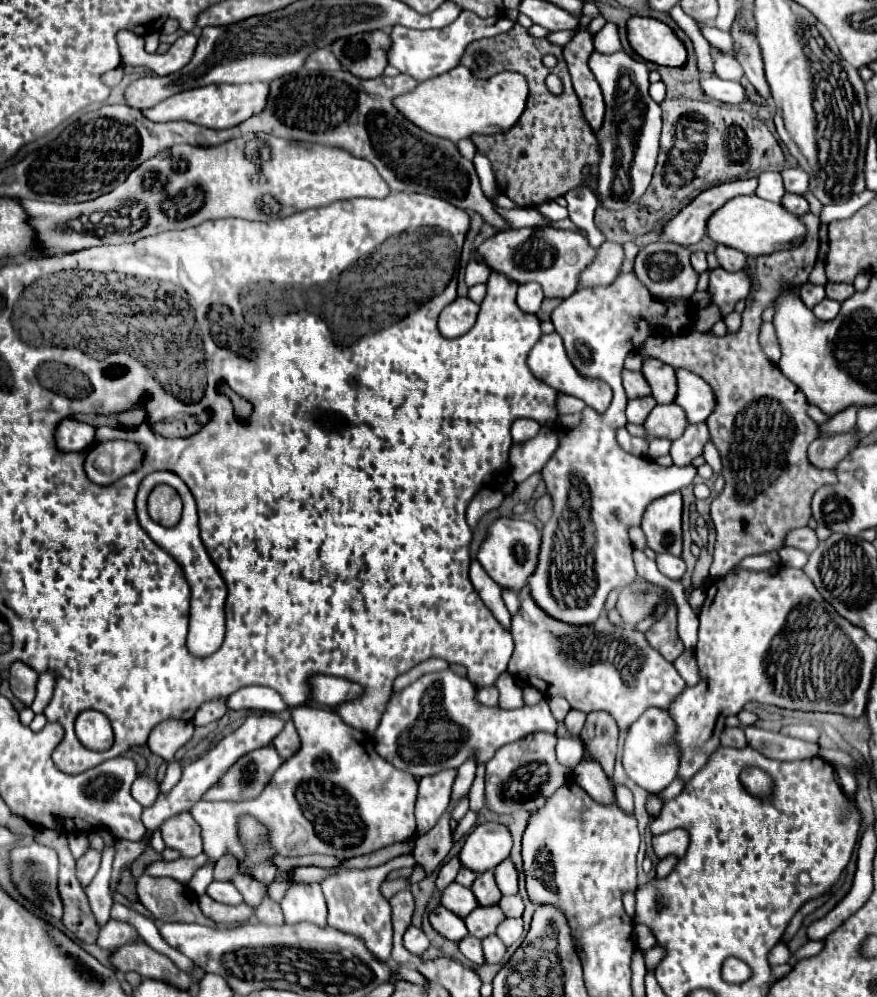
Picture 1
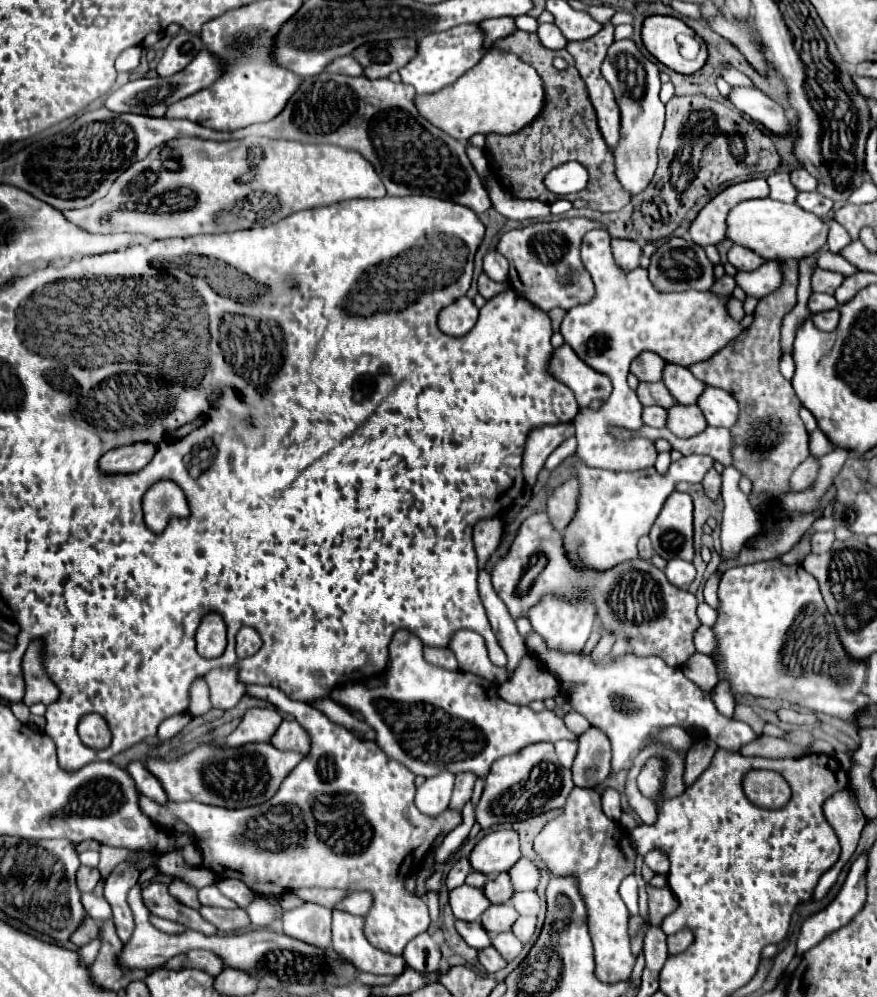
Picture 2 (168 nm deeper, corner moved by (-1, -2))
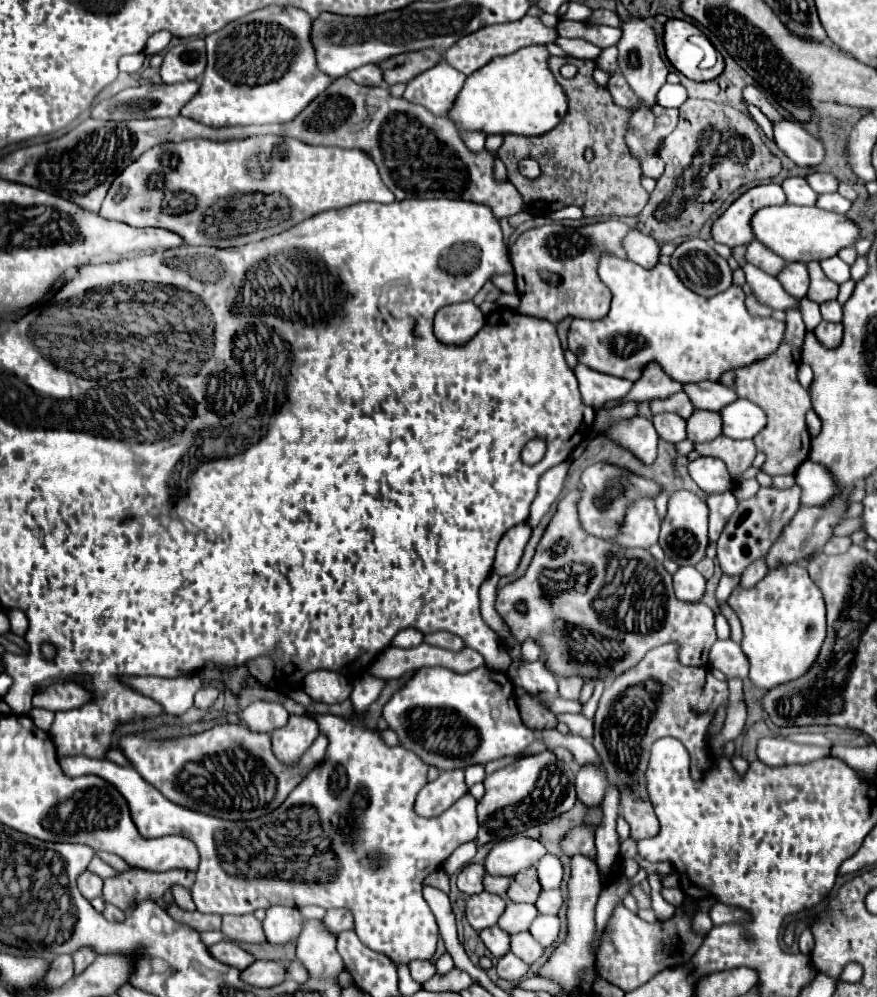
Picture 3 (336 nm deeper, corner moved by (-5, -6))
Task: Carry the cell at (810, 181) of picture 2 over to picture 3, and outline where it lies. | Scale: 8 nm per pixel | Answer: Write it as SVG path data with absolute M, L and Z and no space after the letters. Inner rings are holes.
M814 172L806 176L806 182L810 182L810 188L816 194L824 194L824 192L836 192L838 188L838 178L826 172Z

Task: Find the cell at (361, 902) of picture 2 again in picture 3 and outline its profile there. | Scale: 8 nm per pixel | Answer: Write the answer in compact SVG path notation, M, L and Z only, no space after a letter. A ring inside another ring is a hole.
M328 910L324 922L332 934L340 934L342 930L354 928L354 916L350 914L350 910Z

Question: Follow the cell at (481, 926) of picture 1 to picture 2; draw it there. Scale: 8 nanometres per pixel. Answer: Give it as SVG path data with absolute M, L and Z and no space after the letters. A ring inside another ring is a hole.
M498 904L498 906L490 906L490 910L486 910L486 914L482 914L480 922L492 934L500 934L500 932L508 932L512 928L512 924L518 920L518 916L520 914L516 912L514 906Z

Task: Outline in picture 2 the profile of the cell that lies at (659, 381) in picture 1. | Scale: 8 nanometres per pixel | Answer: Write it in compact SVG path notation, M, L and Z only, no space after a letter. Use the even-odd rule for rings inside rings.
M670 366L664 368L664 384L674 394L678 404L696 404L700 394L706 390L706 384L692 376L688 368L682 366Z

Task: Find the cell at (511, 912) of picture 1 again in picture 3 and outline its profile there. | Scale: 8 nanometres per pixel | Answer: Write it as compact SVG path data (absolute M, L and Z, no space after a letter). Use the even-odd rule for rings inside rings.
M560 890L542 892L542 894L538 896L538 900L534 902L534 906L538 906L538 912L540 912L540 914L558 914L560 904L562 904L562 894L560 894Z

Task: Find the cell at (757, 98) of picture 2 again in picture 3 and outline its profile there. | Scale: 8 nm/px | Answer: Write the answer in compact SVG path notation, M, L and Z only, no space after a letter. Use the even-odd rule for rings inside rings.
M780 118L772 122L776 146L798 166L816 166L824 158L822 142L810 136L798 120Z

